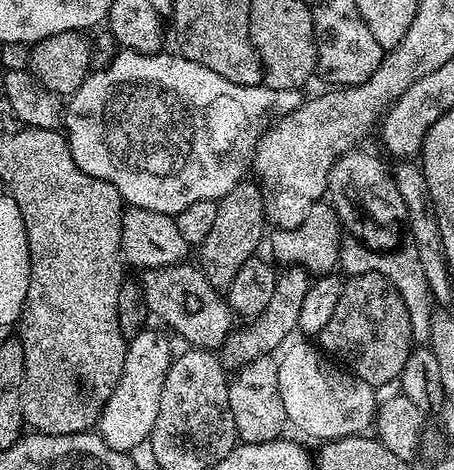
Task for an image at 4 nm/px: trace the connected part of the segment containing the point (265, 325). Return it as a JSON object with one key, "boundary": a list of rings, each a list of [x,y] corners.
{"boundary":[[[303,267],[284,269],[277,274],[274,295],[261,315],[251,320],[250,327],[233,330],[224,342],[222,348],[222,362],[225,368],[239,369],[245,363],[255,359],[263,359],[273,354],[275,347],[278,349],[285,346],[287,337],[291,331],[297,330],[298,313],[302,313],[302,305],[306,301],[306,293],[310,284],[310,276]]]}

